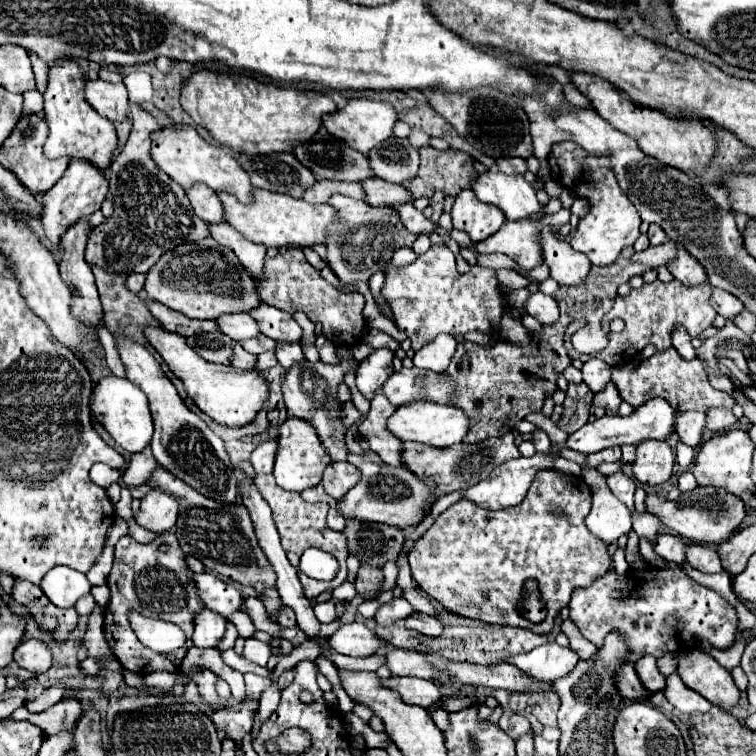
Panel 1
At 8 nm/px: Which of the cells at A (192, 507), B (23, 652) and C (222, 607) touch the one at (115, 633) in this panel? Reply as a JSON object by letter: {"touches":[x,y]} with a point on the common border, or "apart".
{"A":{"touches":[178,543]},"B":"apart","C":{"touches":[195,590]}}

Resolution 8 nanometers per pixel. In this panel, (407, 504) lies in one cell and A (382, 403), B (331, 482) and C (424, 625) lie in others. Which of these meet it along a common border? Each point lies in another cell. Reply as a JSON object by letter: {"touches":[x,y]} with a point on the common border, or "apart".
{"A":{"touches":[383,461]},"B":{"touches":[356,482]},"C":"apart"}

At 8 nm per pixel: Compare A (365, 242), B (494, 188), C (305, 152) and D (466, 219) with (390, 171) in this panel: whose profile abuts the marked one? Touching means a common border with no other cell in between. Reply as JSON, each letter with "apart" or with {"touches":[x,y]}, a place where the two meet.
{"A":"apart","B":"apart","C":{"touches":[369,166]},"D":"apart"}

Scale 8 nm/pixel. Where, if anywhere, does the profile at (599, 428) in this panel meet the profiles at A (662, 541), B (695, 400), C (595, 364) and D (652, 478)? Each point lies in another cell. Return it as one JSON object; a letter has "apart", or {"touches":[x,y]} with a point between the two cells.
{"A":"apart","B":{"touches":[659,398]},"C":"apart","D":{"touches":[651,439]}}

